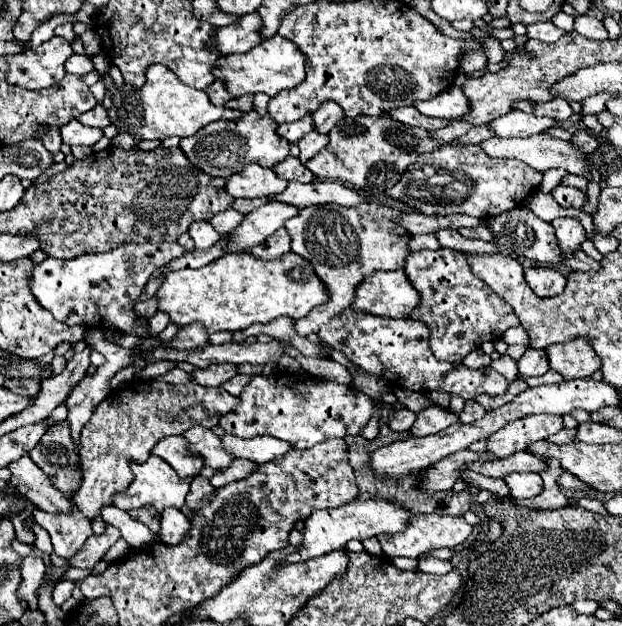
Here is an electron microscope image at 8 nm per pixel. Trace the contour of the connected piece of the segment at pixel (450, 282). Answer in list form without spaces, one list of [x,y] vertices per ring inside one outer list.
[[[441,247],[437,251],[409,253],[403,271],[421,295],[421,301],[409,313],[409,319],[425,323],[429,329],[429,347],[441,361],[461,363],[465,355],[479,349],[481,343],[495,341],[505,329],[519,325],[513,307],[469,271],[467,259],[459,251]]]

